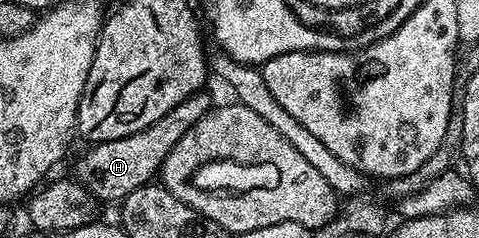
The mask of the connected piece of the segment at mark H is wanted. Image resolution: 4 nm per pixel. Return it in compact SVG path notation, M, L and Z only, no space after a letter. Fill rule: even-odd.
M199 91L184 99L184 103L176 103L176 107L168 111L168 115L144 127L144 131L91 144L90 150L75 163L73 176L93 197L98 198L99 202L121 202L123 197L136 191L136 187L149 185L159 176L164 159L168 159L172 147L176 147L176 143L188 131L192 131L192 127L196 127L196 123L200 123L200 119L204 119L204 115L208 115L215 105L216 101L213 101L206 91Z

